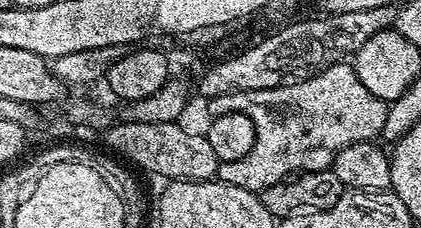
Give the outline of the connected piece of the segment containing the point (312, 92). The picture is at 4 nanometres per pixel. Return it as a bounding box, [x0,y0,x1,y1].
[207,61,388,193]

